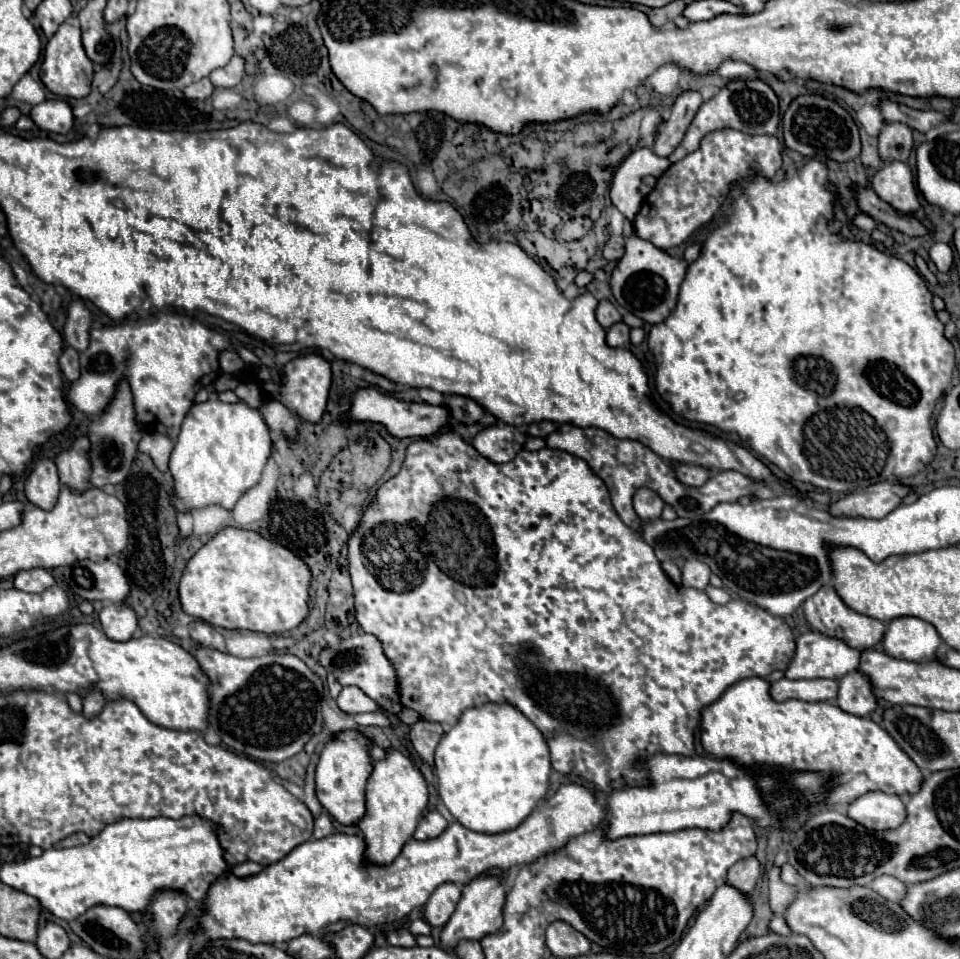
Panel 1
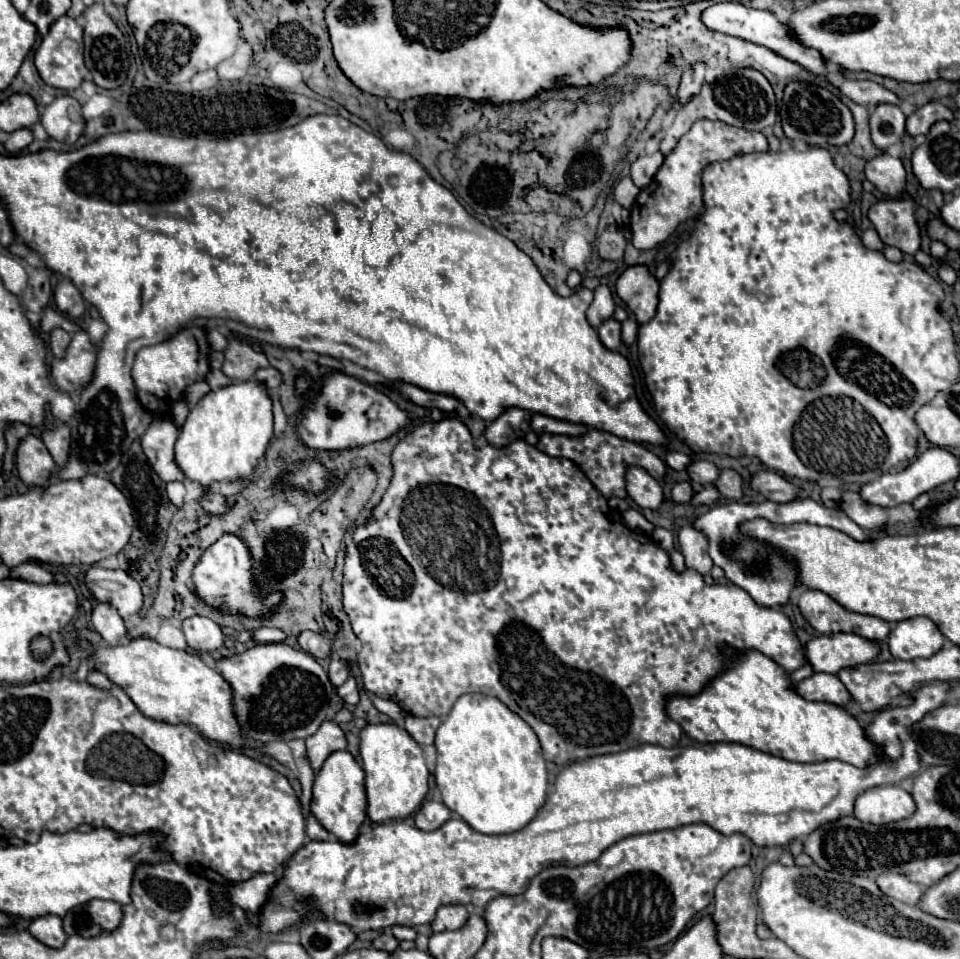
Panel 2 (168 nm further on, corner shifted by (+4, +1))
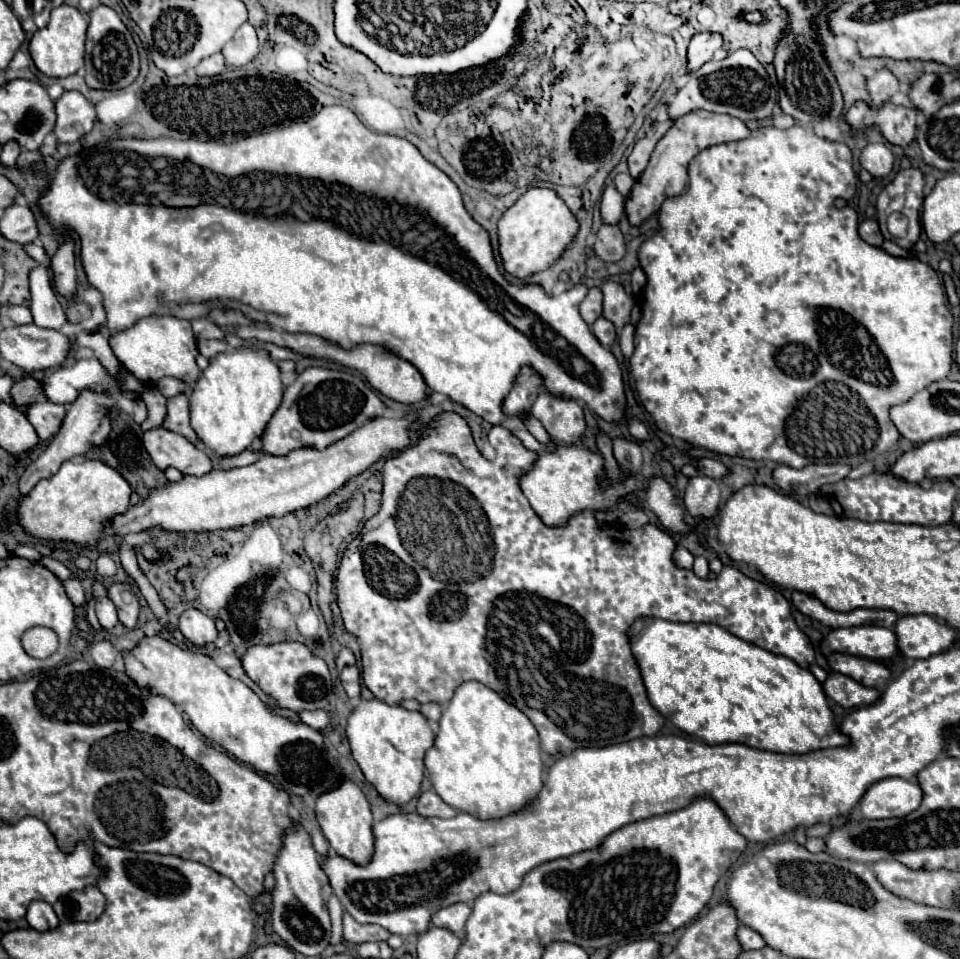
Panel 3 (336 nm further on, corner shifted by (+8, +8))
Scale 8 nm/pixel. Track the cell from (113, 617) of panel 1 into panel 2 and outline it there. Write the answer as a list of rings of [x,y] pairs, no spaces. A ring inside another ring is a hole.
[[[98,603],[94,607],[92,625],[108,645],[118,645],[118,641],[126,637],[124,621],[110,603]]]

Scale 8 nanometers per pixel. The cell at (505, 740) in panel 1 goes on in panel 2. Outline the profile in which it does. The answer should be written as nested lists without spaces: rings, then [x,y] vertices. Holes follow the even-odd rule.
[[[468,693],[462,695],[456,705],[452,707],[450,715],[442,721],[436,731],[436,785],[442,793],[444,805],[460,815],[474,831],[486,835],[502,835],[514,833],[530,823],[536,811],[546,801],[546,787],[548,787],[548,773],[546,761],[542,755],[540,741],[532,727],[512,713],[502,701],[496,697],[488,697],[482,693]]]

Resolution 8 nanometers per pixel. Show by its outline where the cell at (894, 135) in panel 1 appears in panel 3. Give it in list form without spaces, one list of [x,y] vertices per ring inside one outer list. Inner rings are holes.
[[[878,70],[868,80],[868,92],[872,96],[872,104],[880,106],[884,104],[892,94],[898,92],[898,80],[890,70]]]

